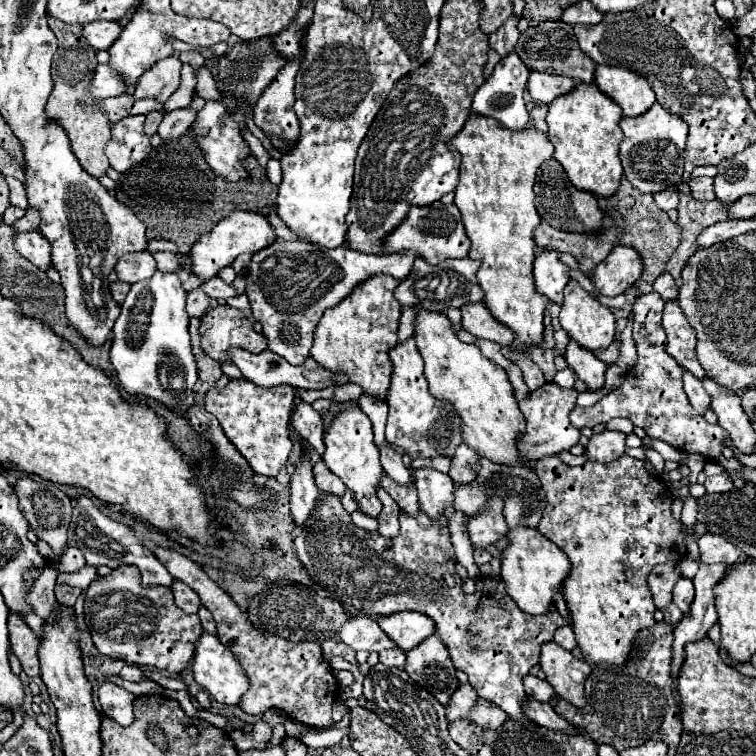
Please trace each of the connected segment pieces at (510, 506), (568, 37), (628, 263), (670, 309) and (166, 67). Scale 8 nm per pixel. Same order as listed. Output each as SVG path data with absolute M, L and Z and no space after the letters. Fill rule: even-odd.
M481 457L481 471L477 473L477 477L471 483L455 487L455 509L465 515L479 513L479 509L483 509L483 505L487 505L487 497L503 497L503 517L505 517L509 529L515 529L519 525L535 529L543 515L543 509L547 505L547 499L541 491L539 477L535 475L535 471L531 471L527 467L495 465L489 459Z
M547 21L543 25L529 27L525 33L521 33L521 37L515 45L515 53L521 57L521 61L529 69L535 69L541 73L557 73L557 75L565 75L565 77L571 77L571 79L583 81L583 83L591 83L595 79L597 63L591 61L591 57L587 57L579 49L573 27L563 21Z
M619 245L591 271L589 277L599 295L617 297L641 277L641 271L643 265L639 253L631 247Z
M667 301L663 311L663 329L667 333L667 353L675 357L685 369L689 369L699 379L705 377L705 369L695 357L695 329L687 325L679 301Z
M171 55L167 59L157 61L149 71L139 77L135 87L135 99L157 99L157 103L163 103L171 97L171 93L179 87L179 75L181 75L181 59Z

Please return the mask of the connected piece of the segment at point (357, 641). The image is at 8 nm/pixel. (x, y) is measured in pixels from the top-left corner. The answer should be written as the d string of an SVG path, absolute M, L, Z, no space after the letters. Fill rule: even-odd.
M363 613L353 615L349 621L343 623L341 641L351 645L355 651L365 649L365 651L381 651L395 647L395 643L387 637L387 633L379 627L379 623Z

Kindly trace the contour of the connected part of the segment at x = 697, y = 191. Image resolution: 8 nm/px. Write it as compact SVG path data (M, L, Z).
M699 177L699 179L689 179L687 185L691 187L691 193L699 201L711 201L715 199L713 191L713 179L711 177Z

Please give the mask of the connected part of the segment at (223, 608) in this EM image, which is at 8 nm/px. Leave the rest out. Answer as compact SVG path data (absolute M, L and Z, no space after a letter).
M155 545L153 553L155 557L159 557L159 561L163 561L167 571L175 579L181 579L183 583L187 583L201 597L201 605L205 605L215 617L219 641L233 651L233 655L241 661L245 673L251 677L251 687L241 697L241 703L239 703L239 707L245 713L259 715L259 713L265 713L267 709L279 709L287 713L293 721L305 723L309 727L327 729L333 723L331 705L335 701L339 687L331 673L329 663L323 661L321 647L317 643L313 641L293 643L275 635L271 637L261 635L247 621L247 615L235 605L235 601L213 579L209 579L209 575L195 561L191 561L189 557L177 551L165 549L161 545Z

